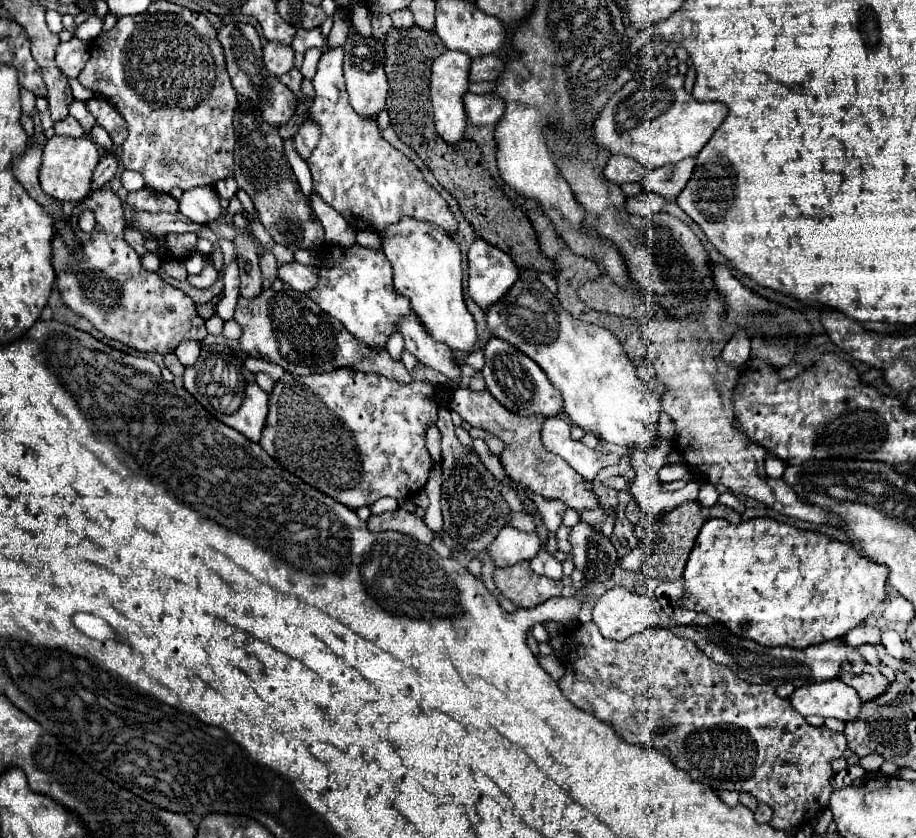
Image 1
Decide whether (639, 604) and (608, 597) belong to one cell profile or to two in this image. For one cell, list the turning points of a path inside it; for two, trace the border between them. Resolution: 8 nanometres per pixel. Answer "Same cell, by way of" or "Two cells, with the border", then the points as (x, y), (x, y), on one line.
Same cell, by way of (624, 605)

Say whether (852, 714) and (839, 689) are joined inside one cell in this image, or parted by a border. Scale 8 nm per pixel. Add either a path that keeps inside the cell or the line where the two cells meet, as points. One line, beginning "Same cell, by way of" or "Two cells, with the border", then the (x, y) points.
Same cell, by way of (855, 705)

